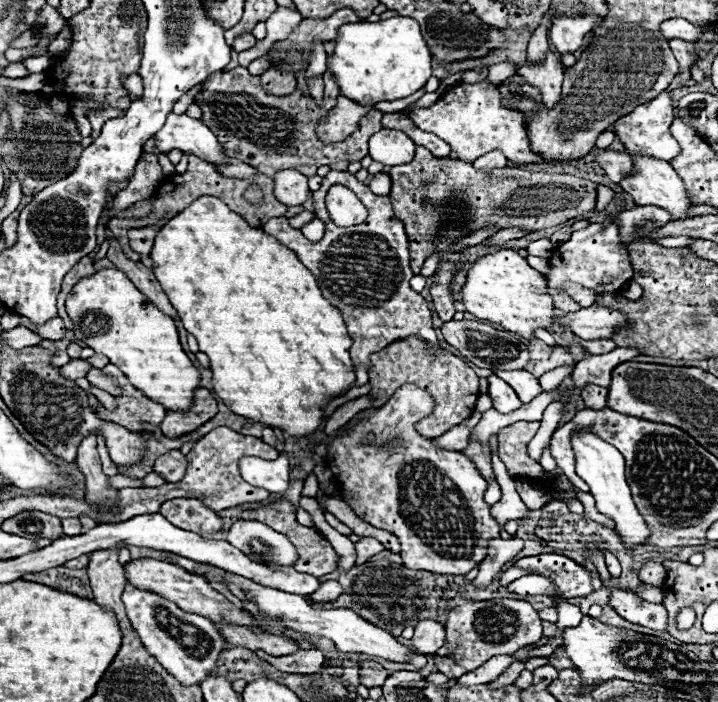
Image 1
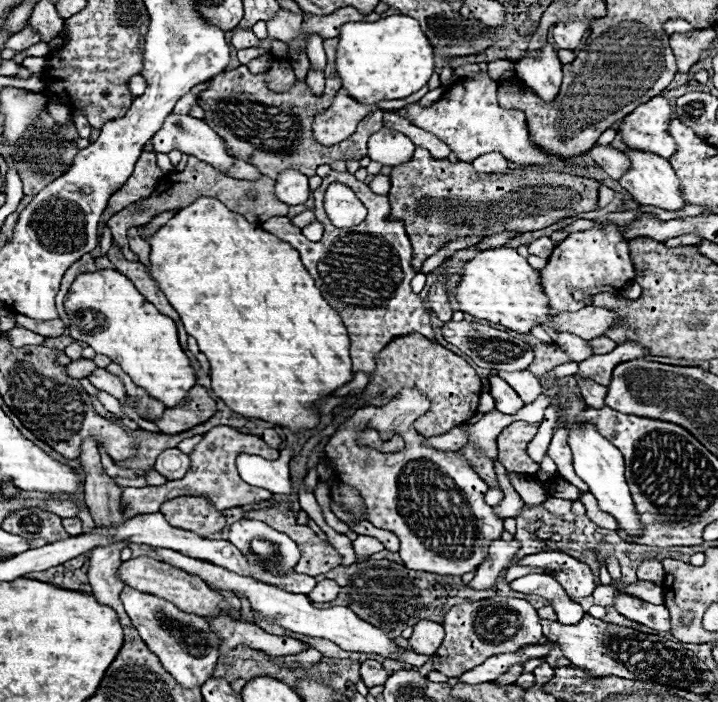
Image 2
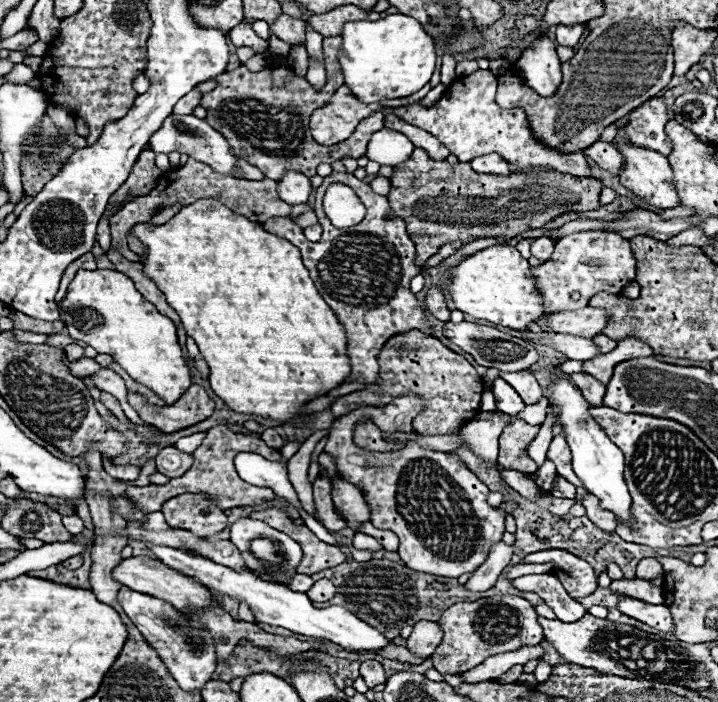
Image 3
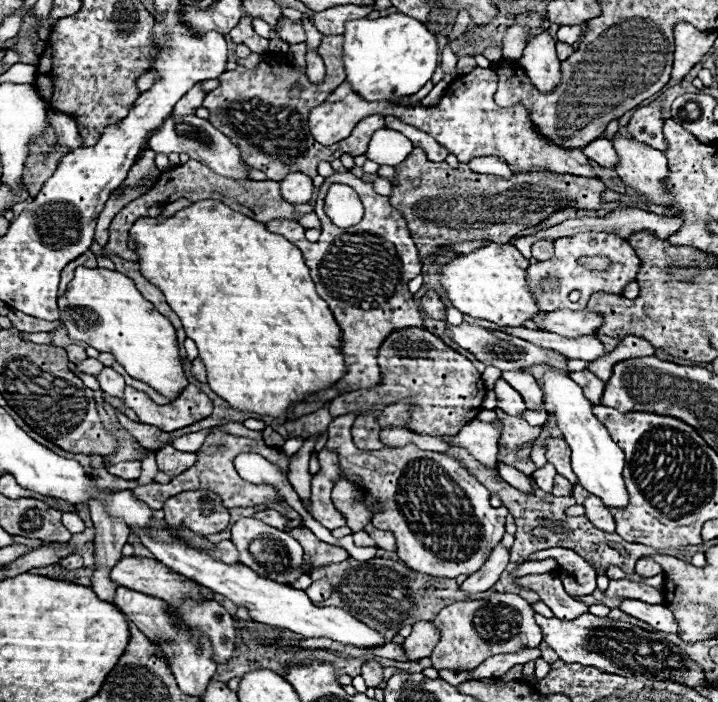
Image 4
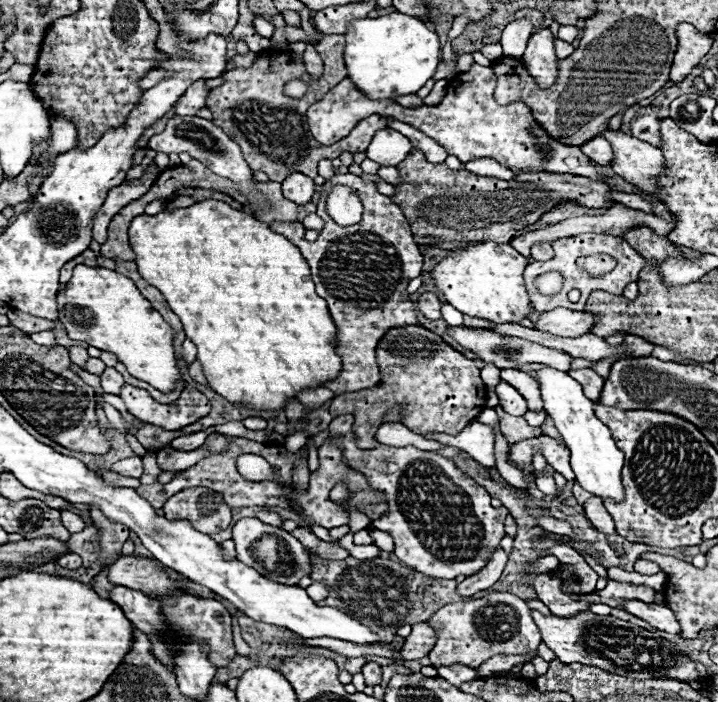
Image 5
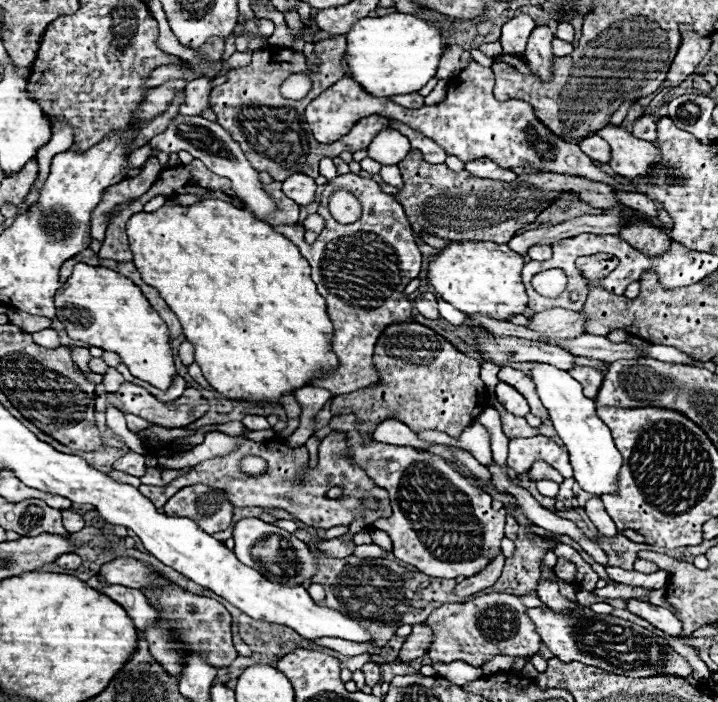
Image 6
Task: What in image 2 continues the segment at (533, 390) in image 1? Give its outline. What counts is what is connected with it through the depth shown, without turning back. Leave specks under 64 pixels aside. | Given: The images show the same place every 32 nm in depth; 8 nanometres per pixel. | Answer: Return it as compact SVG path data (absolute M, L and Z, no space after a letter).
M528 370L504 372L504 374L498 374L498 376L502 380L506 380L516 390L516 394L522 398L522 402L526 402L526 404L530 404L536 396L542 394L542 386L540 386L538 378Z

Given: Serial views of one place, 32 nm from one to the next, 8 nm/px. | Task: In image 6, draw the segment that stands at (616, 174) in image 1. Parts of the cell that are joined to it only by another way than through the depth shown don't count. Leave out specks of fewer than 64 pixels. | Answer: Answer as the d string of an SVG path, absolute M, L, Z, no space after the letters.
M592 134L592 136L586 136L582 142L580 142L580 148L584 150L584 154L588 154L592 160L600 162L600 164L608 164L610 162L610 146L608 142L604 142L604 138L600 138L598 134Z

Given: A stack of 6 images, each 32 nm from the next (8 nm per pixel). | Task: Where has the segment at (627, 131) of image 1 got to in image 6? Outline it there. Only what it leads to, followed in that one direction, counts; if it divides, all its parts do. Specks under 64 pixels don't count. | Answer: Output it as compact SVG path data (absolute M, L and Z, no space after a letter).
M644 110L642 116L638 120L634 120L632 134L636 134L636 138L640 138L640 140L656 144L658 134L656 134L656 118L654 118L654 114L648 112L648 110Z

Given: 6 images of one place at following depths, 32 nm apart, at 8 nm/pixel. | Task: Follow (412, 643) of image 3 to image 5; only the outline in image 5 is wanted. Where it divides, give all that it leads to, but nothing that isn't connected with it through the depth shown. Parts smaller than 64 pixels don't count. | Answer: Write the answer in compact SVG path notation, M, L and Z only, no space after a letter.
M418 622L412 626L412 634L402 646L404 660L420 660L430 654L432 644L436 644L436 632L428 622Z

